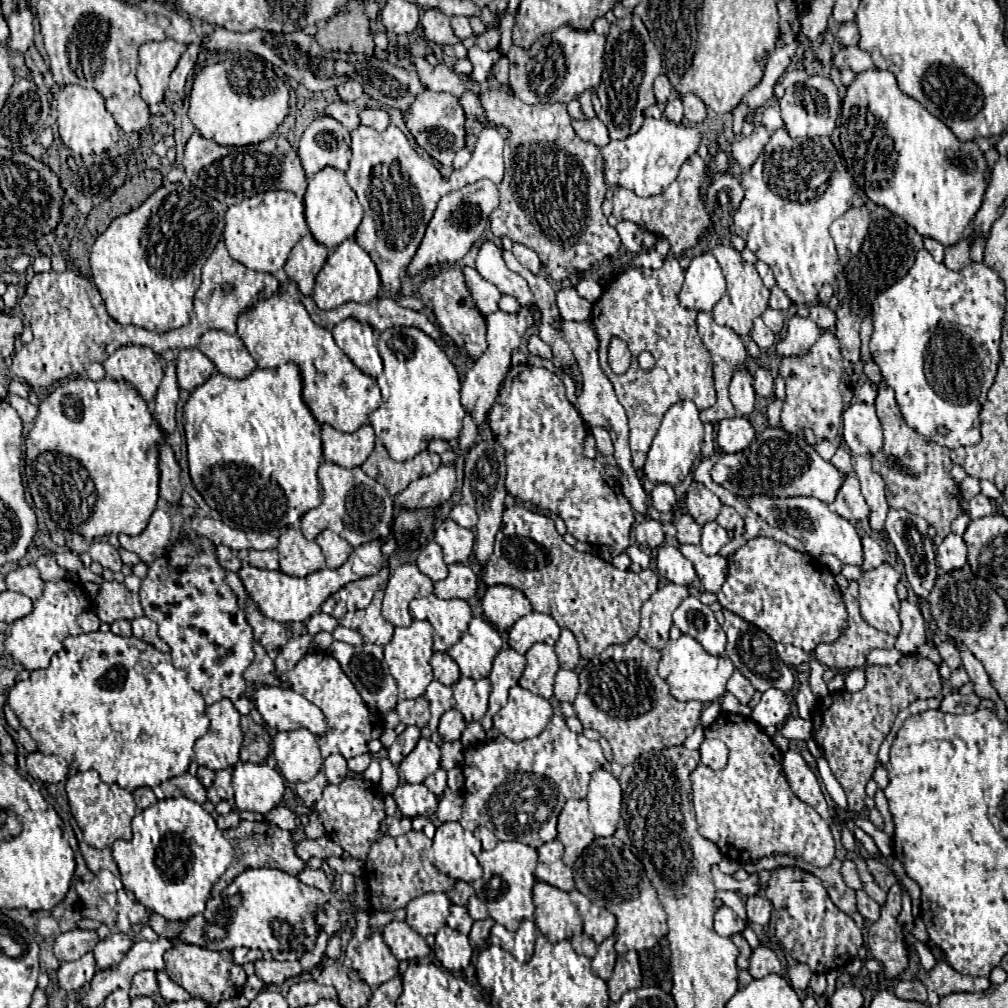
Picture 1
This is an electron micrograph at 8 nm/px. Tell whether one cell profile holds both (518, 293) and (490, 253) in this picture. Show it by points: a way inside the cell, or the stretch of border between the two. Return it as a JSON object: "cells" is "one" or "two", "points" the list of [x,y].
{"cells":"one","points":[[507,285]]}

